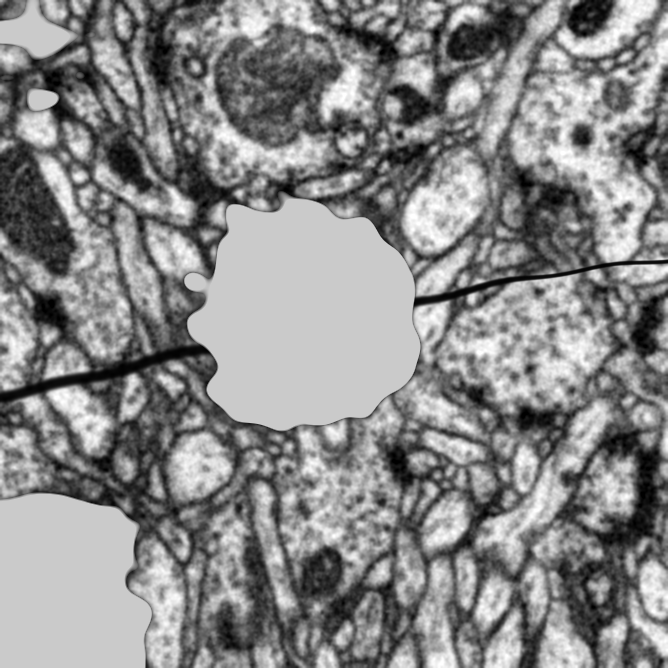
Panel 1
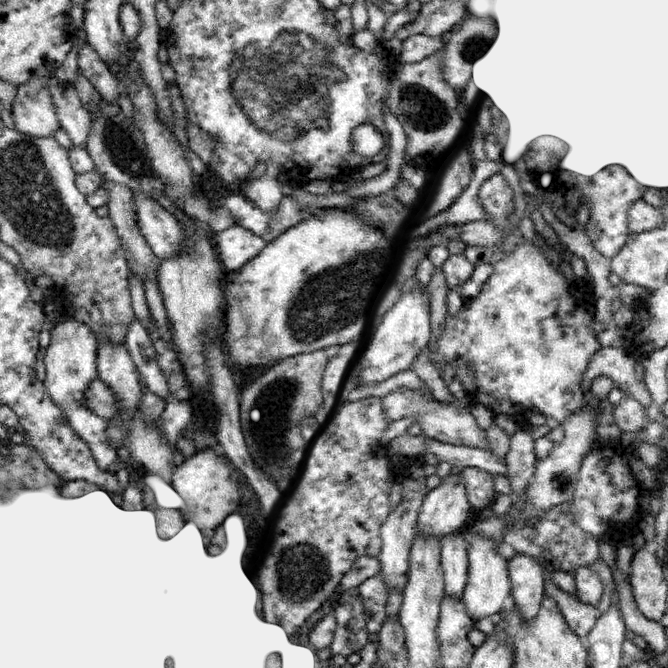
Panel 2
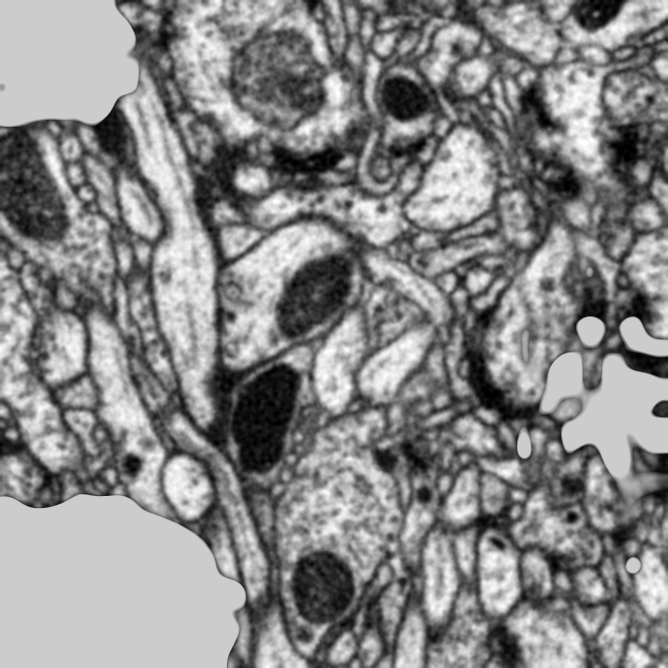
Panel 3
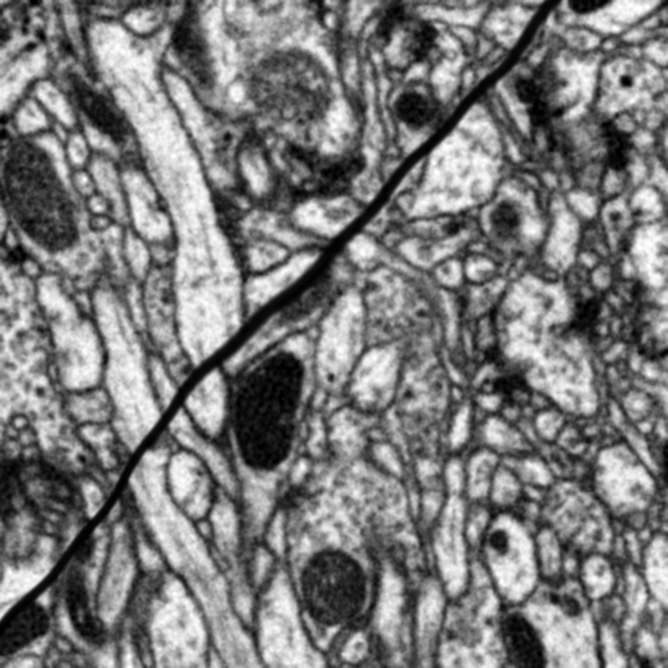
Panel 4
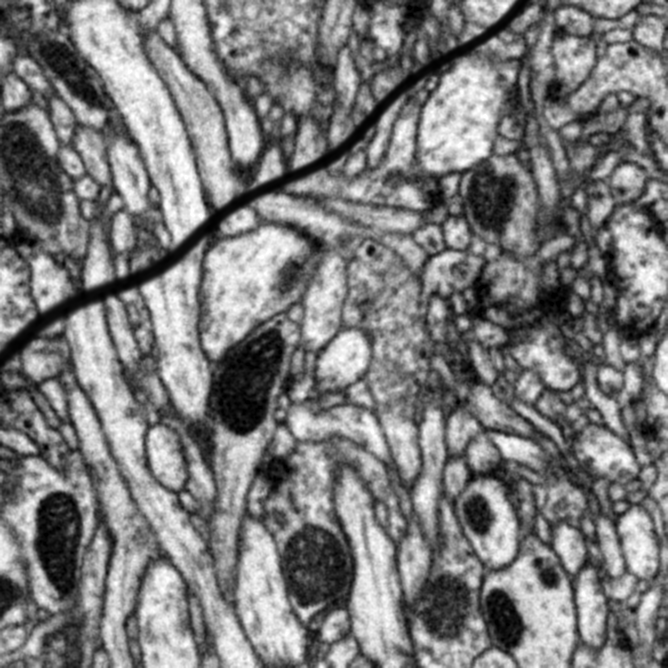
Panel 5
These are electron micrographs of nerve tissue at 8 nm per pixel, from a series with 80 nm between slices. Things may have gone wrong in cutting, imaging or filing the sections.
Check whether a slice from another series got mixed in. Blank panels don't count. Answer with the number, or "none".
none

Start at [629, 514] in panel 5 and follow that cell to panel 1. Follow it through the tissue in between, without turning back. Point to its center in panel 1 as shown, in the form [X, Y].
[656, 590]

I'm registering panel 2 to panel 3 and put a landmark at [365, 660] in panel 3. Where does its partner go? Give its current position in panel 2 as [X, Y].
[346, 649]

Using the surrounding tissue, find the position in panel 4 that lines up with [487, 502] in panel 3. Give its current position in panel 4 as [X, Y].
[497, 496]

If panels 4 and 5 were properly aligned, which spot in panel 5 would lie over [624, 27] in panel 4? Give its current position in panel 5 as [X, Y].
[618, 13]

